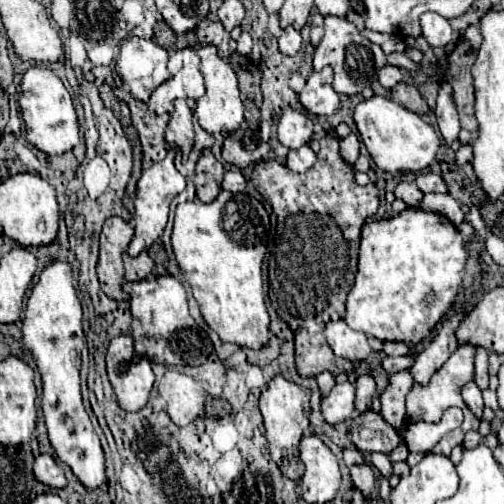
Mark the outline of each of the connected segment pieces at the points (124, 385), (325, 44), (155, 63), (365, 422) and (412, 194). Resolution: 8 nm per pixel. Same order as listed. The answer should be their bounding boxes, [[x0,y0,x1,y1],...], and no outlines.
[[106,335,154,411],[314,15,386,95],[116,37,170,103],[352,411,398,453],[394,183,422,207]]

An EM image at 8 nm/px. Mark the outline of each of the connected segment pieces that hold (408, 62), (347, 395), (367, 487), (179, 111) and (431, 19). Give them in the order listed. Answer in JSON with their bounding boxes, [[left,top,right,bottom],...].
[[388,53,418,71],[322,383,354,425],[350,463,376,497],[164,99,194,159],[420,13,452,47]]

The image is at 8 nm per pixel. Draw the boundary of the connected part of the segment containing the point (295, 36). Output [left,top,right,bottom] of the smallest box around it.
[278,27,302,55]

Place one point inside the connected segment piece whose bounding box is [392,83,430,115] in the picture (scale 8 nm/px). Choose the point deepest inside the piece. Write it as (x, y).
(407, 95)

